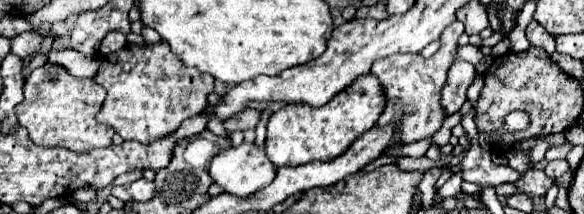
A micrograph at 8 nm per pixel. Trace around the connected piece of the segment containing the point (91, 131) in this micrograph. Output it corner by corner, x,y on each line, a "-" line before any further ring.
47,62
35,68
25,80
25,98
17,104
17,120
27,128
29,138
45,148
69,148
73,152
91,152
95,148
111,146
115,130
95,120
105,92
93,80
77,80
63,66

